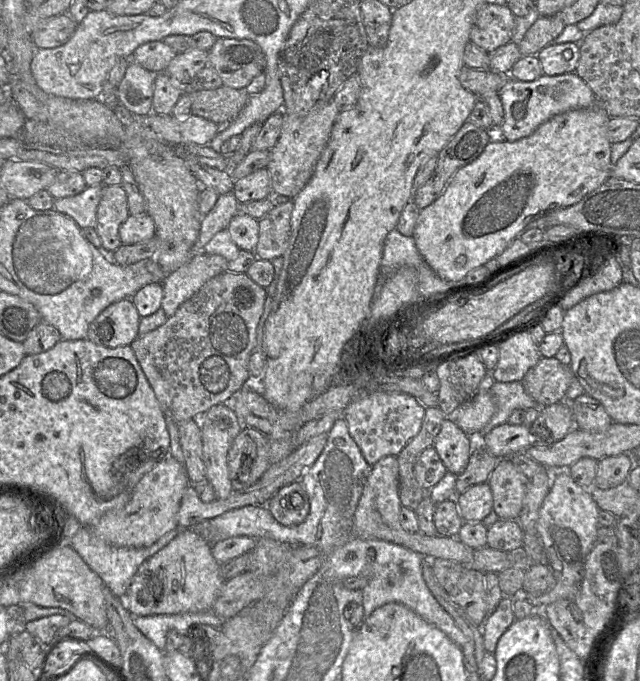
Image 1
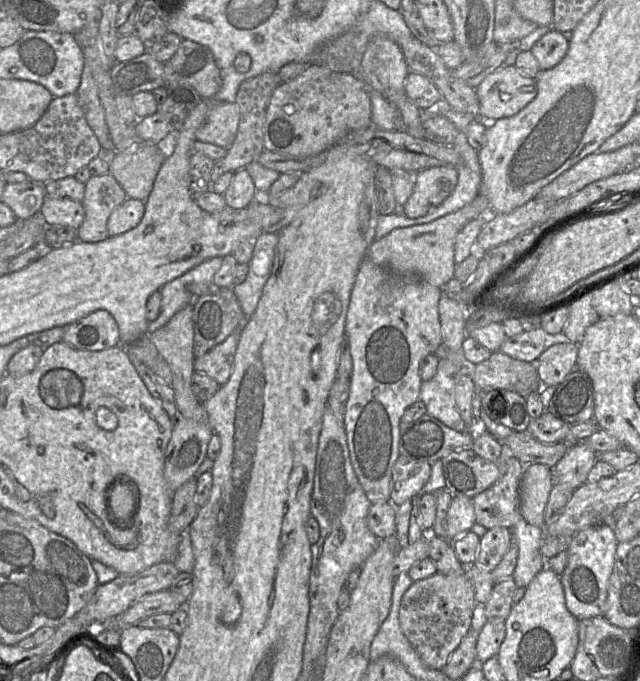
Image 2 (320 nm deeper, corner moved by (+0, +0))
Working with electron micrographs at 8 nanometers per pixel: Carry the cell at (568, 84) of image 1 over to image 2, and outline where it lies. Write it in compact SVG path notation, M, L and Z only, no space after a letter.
M504 64L486 76L476 88L476 114L495 121L517 114L537 95L535 78L523 75L512 64Z

